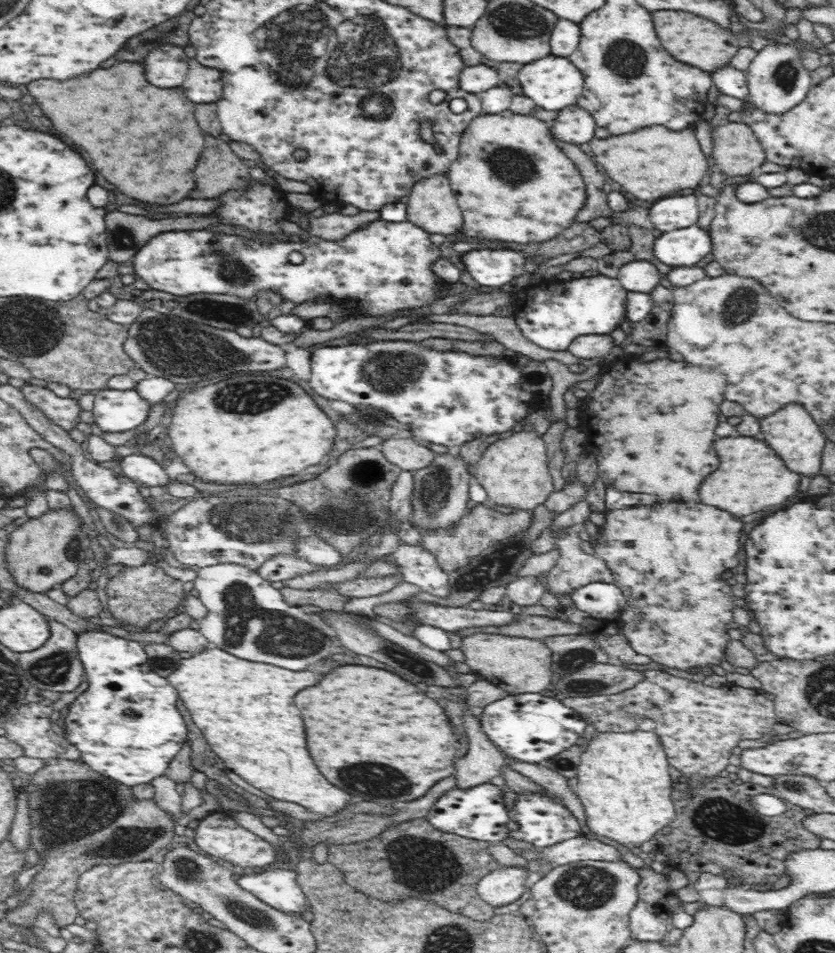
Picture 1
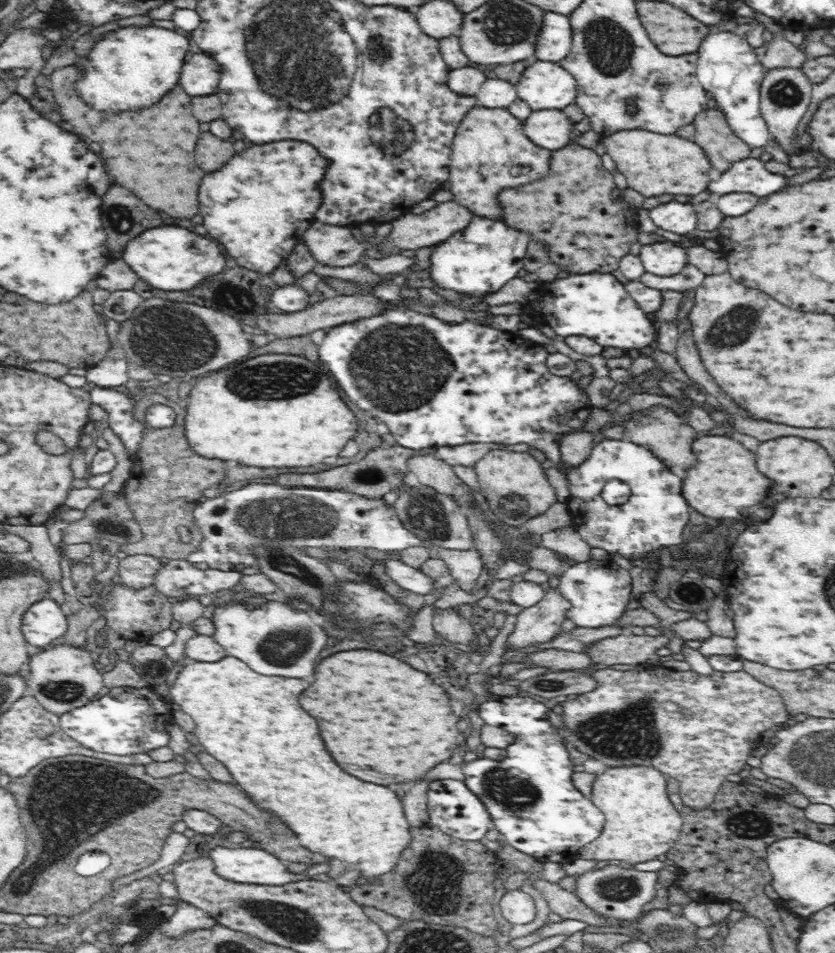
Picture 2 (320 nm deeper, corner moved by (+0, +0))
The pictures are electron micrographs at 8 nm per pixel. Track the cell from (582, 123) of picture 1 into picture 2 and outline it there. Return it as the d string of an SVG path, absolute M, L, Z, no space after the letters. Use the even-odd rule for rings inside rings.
M537 110L528 116L524 128L526 136L546 150L558 150L569 145L570 131L574 124L568 121L562 110Z

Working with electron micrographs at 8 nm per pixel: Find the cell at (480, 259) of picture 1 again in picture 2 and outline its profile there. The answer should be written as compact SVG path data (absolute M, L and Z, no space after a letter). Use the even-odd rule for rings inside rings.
M473 216L466 230L458 230L450 242L442 242L434 246L429 258L429 271L435 284L448 290L456 290L470 296L489 296L495 294L512 278L518 276L523 268L523 258L526 254L531 234L528 231L510 228L502 220L487 220L486 217Z

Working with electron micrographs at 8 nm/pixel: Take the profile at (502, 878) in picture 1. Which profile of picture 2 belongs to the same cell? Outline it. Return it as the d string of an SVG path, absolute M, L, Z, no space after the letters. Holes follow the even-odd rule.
M520 889L506 891L500 896L499 907L504 920L512 926L522 926L536 919L534 900Z

